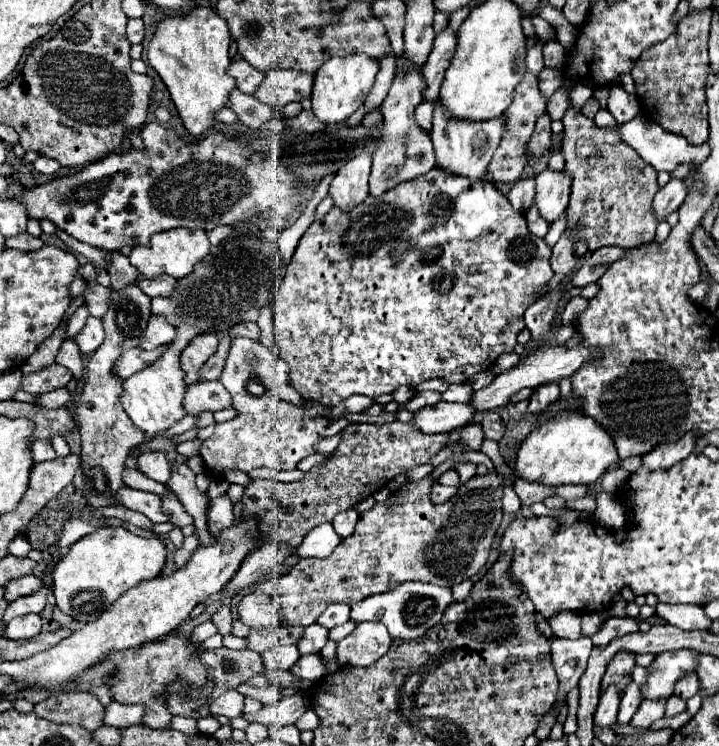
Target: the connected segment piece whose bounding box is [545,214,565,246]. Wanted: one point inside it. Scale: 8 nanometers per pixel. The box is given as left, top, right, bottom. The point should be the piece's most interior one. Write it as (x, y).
(558, 228)

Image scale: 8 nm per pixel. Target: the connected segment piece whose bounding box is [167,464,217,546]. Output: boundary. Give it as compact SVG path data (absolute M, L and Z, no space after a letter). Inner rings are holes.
M173 464L171 480L167 486L173 490L173 494L179 498L179 502L185 506L187 514L193 516L193 520L195 520L193 526L195 526L195 534L199 538L199 546L215 544L217 538L213 538L207 528L209 496L195 486L195 474L191 472L191 468L185 464L181 464L181 466Z

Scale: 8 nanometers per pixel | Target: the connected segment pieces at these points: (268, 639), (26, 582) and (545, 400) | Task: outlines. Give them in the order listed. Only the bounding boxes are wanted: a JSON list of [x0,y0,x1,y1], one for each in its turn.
[[247,628,305,652],[5,574,43,602],[527,382,559,414]]

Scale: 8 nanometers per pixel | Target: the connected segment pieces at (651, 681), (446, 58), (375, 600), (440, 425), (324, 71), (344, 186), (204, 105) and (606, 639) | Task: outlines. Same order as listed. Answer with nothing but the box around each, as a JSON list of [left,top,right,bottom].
[[641,650,697,698],[423,26,457,100],[351,582,453,640],[413,402,475,434],[311,54,379,124],[329,154,371,212],[149,6,235,136],[591,618,637,646]]

